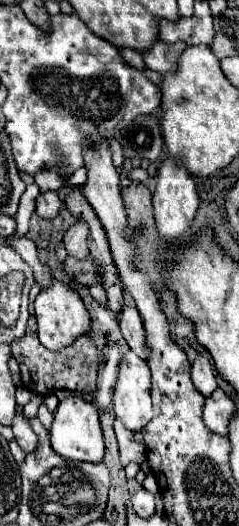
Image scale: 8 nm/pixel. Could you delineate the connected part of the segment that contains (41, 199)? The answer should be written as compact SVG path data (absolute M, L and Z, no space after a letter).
M40 192L36 198L36 214L42 218L52 220L58 214L60 206L62 206L62 200L58 198L56 192Z

